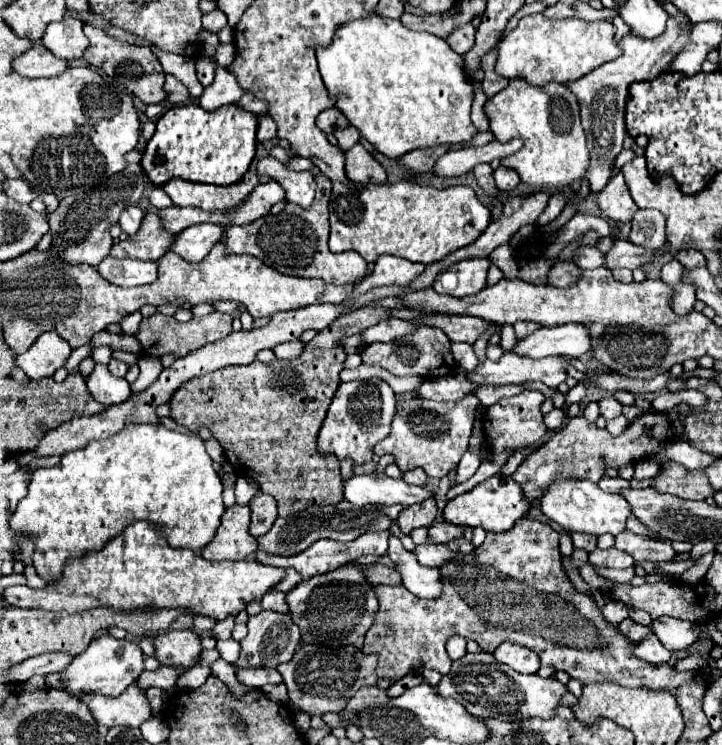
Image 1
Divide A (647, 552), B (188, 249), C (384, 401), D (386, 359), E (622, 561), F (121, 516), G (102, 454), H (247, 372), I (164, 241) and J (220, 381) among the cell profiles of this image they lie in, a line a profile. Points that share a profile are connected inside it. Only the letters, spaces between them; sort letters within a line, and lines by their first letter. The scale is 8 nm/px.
A
B
C
D
E
F G
H J
I

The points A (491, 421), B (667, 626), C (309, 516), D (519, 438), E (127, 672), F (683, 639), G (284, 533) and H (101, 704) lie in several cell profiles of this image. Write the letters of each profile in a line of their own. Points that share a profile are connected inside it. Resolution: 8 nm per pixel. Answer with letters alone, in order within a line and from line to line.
A D
B F
C G
E
H

